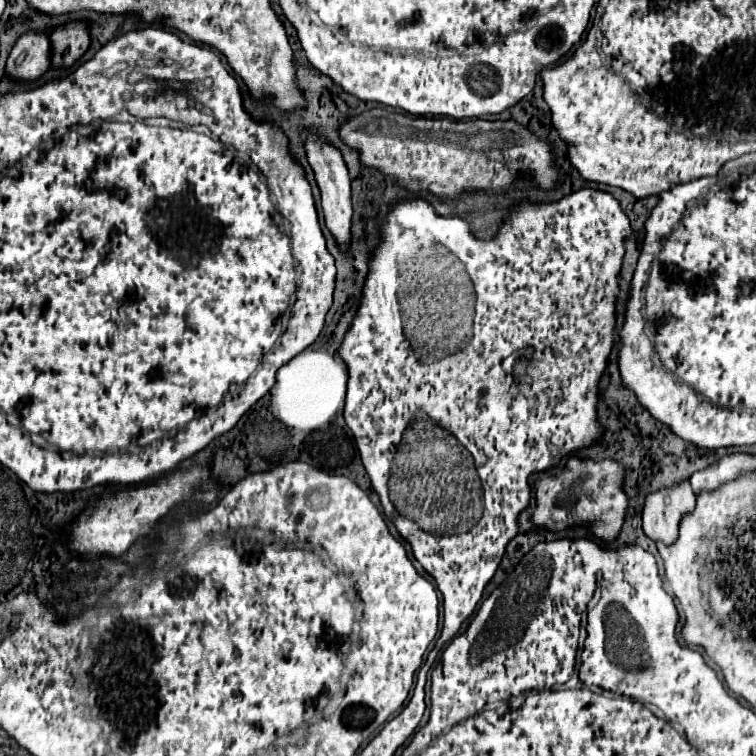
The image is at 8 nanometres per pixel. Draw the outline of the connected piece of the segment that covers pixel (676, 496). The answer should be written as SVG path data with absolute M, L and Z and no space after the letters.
M682 481L672 489L650 493L642 511L644 533L652 541L672 545L678 537L680 517L684 517L684 513L692 513L692 505L696 505L696 497L688 481Z

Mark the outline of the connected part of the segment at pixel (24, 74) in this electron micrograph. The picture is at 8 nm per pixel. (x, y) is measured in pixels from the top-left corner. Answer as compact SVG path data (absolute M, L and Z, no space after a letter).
M26 33L10 51L6 63L6 75L14 81L36 81L50 67L50 41L48 35Z

